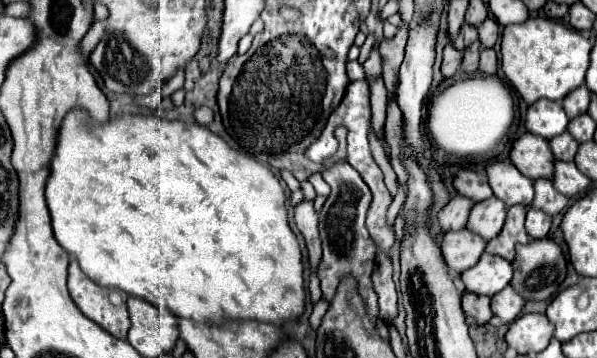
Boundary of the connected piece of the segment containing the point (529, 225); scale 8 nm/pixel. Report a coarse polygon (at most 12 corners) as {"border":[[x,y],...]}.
{"border":[[529,208],[525,228],[531,238],[545,238],[551,216]]}

